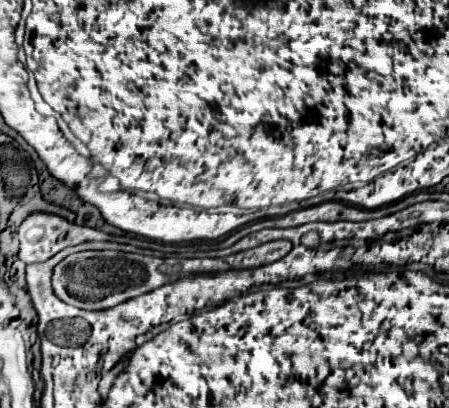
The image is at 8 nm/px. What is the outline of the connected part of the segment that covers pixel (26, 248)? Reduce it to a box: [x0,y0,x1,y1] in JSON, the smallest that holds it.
[18,210,120,264]

